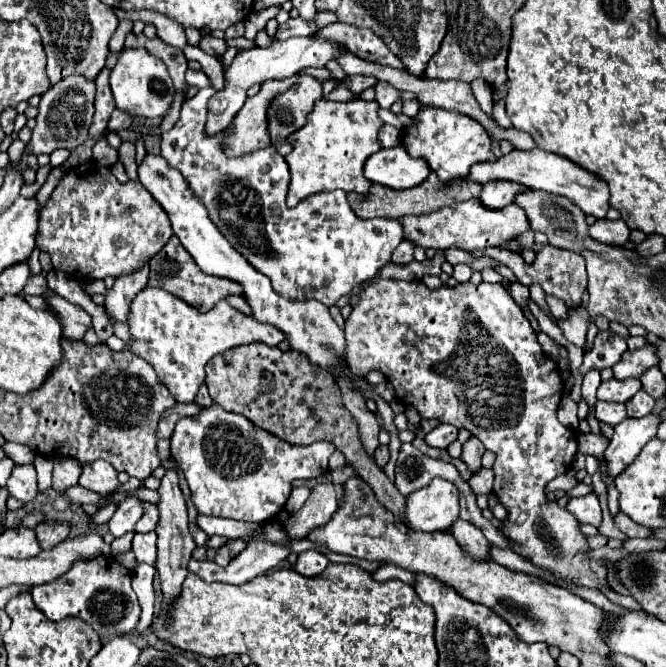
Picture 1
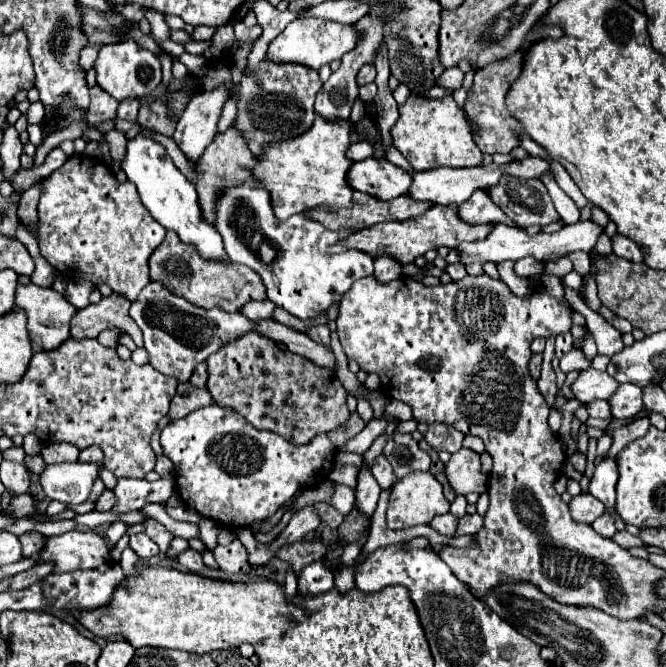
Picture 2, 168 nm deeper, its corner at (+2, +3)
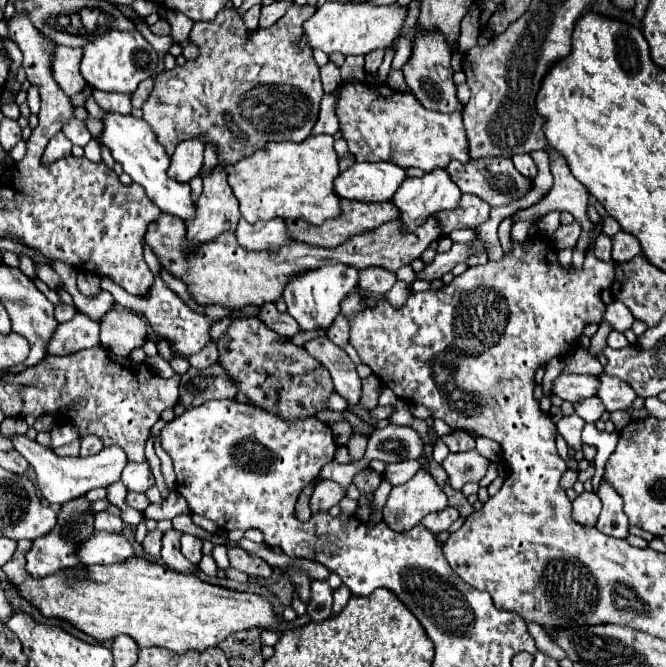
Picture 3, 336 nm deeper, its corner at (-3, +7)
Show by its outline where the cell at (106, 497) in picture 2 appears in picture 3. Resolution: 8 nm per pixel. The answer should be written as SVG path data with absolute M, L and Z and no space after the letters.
M129 493L127 495L127 503L133 507L133 509L137 509L137 511L145 511L145 507L149 505L149 499L143 495L143 493Z

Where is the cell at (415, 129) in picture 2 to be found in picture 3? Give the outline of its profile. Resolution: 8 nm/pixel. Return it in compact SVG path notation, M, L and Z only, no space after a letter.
M375 81L341 83L335 107L339 129L355 161L389 161L401 169L419 167L425 173L435 167L447 167L451 159L469 161L467 135L459 111L437 113L423 109L411 93L399 93Z

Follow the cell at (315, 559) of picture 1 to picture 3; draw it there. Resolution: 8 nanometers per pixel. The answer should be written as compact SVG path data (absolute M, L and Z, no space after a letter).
M313 581L311 585L311 605L307 607L307 615L311 621L325 621L331 615L333 605L333 589L327 581Z

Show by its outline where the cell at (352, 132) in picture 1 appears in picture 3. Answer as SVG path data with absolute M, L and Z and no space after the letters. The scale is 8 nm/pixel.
M329 135L307 137L303 143L267 143L263 149L259 149L259 153L239 159L235 165L227 165L227 181L239 201L241 219L245 219L247 223L257 223L275 217L303 217L303 221L311 225L321 225L327 219L335 219L339 215L339 197L333 193L333 179L339 175L339 165L333 143L335 139Z

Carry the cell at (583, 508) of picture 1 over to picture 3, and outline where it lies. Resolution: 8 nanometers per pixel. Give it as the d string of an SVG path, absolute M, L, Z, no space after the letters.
M583 493L573 501L573 519L579 525L595 527L597 517L601 513L601 499L595 493Z

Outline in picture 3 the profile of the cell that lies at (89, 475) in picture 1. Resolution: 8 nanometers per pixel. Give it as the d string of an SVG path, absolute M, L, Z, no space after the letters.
M87 435L87 437L81 437L81 457L89 457L89 455L95 455L103 449L103 441L95 435Z

